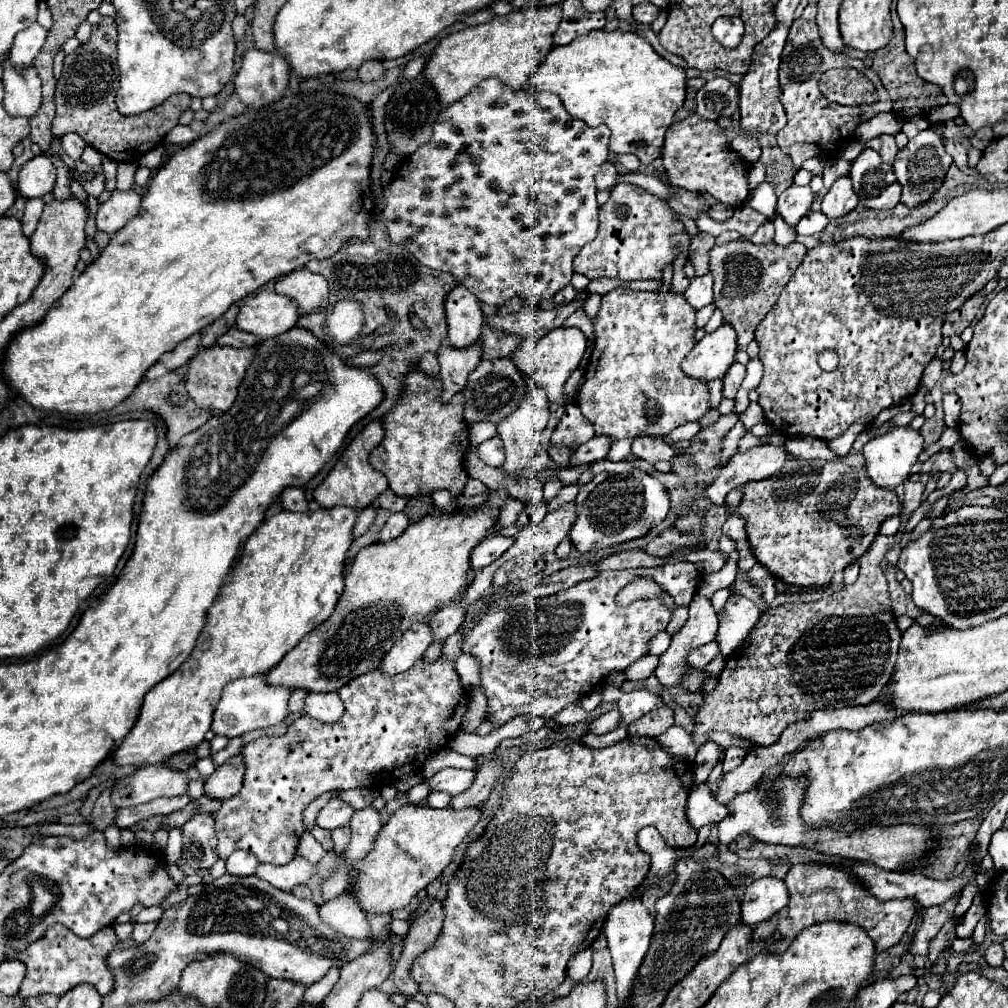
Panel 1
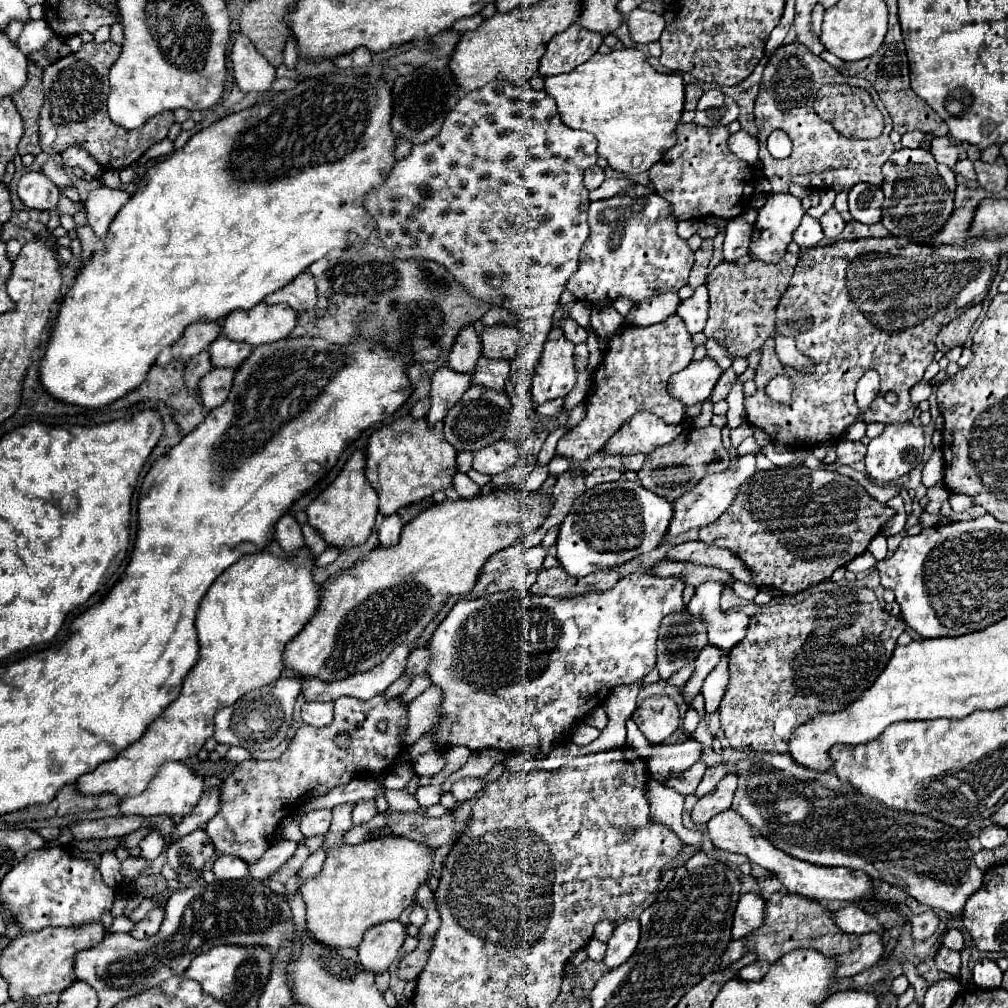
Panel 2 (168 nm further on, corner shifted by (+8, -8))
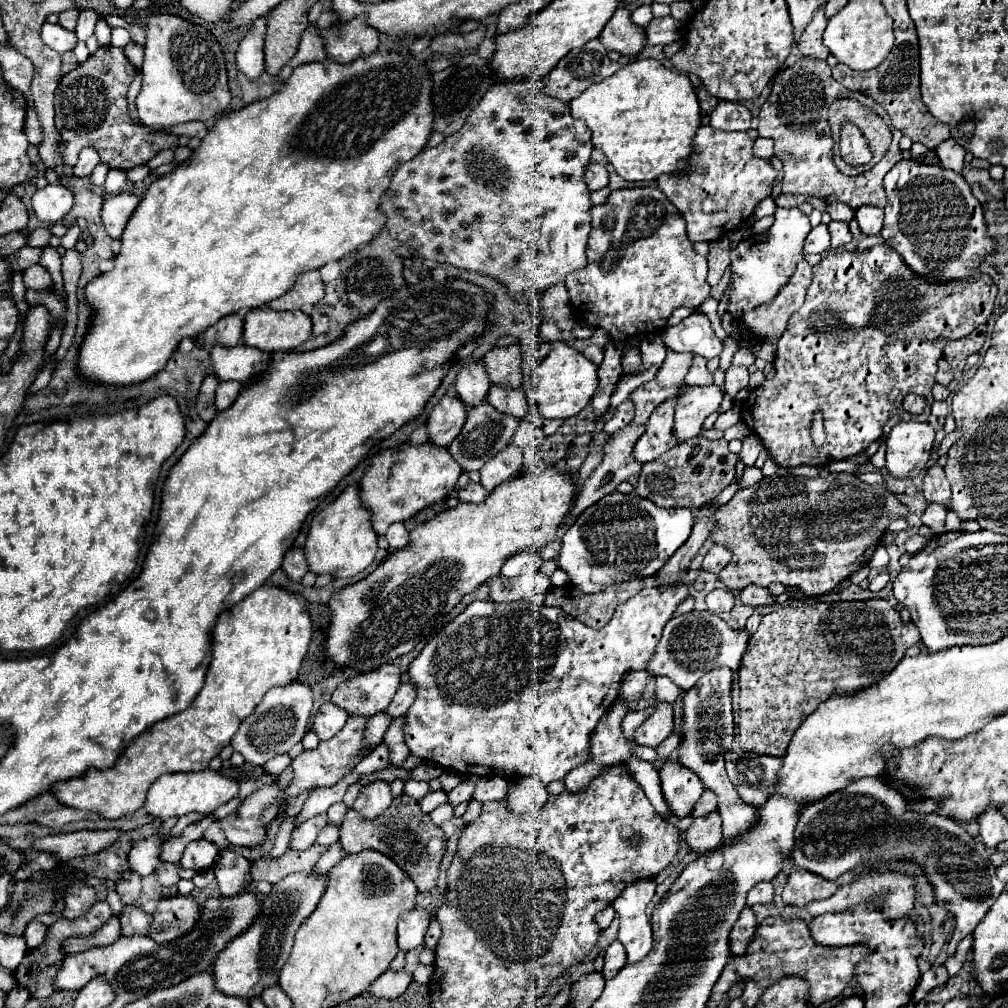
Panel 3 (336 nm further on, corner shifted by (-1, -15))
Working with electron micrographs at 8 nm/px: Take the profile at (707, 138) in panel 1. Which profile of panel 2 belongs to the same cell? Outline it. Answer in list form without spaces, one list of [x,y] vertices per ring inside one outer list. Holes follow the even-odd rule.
[[[686,123],[676,127],[676,145],[668,149],[658,163],[648,171],[650,181],[670,205],[676,219],[702,219],[706,215],[734,219],[750,205],[754,195],[752,167],[740,161],[728,149],[730,133],[726,127],[700,127]]]

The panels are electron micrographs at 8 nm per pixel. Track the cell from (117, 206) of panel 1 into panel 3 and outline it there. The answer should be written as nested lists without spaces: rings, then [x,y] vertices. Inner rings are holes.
[[[115,194],[103,202],[101,220],[111,238],[119,238],[123,234],[125,224],[129,222],[129,218],[135,212],[135,208],[139,206],[139,202],[141,202],[141,198],[135,194]]]

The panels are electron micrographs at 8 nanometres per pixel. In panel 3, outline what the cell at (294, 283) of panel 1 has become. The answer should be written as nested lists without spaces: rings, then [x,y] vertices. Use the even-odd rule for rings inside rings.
[[[305,272],[297,284],[293,284],[293,292],[287,292],[285,296],[271,300],[269,308],[273,310],[309,310],[313,304],[317,304],[323,298],[325,286],[321,282],[319,272]]]

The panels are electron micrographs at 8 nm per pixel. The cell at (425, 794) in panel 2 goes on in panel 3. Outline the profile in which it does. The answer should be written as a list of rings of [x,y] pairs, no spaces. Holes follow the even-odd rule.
[[[447,802],[447,804],[439,806],[439,808],[435,808],[429,816],[431,816],[431,820],[433,820],[435,824],[443,824],[443,822],[447,822],[447,820],[453,818],[453,806]]]

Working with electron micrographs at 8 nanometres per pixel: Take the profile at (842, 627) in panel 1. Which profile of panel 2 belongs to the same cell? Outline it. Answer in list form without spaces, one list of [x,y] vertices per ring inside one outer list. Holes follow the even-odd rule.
[[[840,585],[838,589],[834,591],[828,591],[828,593],[816,593],[816,595],[810,595],[808,599],[804,599],[802,603],[798,605],[772,605],[772,607],[760,607],[758,613],[754,613],[750,617],[750,625],[748,625],[748,631],[746,631],[746,637],[736,643],[728,655],[730,659],[730,685],[720,701],[720,707],[718,707],[718,715],[720,715],[720,723],[722,723],[722,729],[724,729],[724,735],[726,739],[730,741],[730,745],[734,749],[740,749],[740,747],[750,747],[752,751],[778,751],[778,753],[786,753],[788,751],[788,741],[790,741],[790,735],[800,727],[804,725],[804,721],[810,721],[816,713],[836,713],[840,709],[844,709],[846,705],[850,705],[852,701],[856,701],[876,679],[878,675],[884,671],[886,667],[886,659],[888,655],[892,655],[894,647],[896,647],[896,639],[898,635],[906,629],[904,621],[900,617],[892,617],[888,615],[880,601],[876,599],[874,591],[872,589],[866,589],[866,587],[848,587],[848,585]]]

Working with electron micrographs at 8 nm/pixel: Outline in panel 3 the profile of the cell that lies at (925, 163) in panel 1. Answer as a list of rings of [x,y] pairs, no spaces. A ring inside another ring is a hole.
[[[901,160],[885,176],[885,192],[887,206],[881,236],[917,276],[933,284],[977,276],[981,260],[995,252],[997,242],[987,232],[983,206],[971,194],[963,176],[941,166]]]

